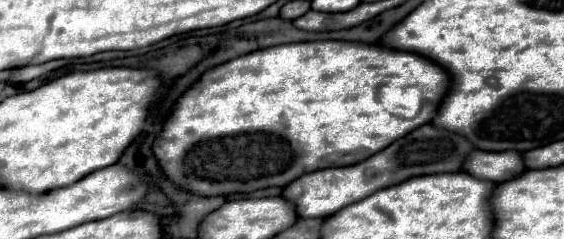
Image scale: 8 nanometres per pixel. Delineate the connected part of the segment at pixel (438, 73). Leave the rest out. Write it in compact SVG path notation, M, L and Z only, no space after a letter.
M312 41L312 43L288 43L288 45L276 45L266 49L252 51L248 55L236 57L232 61L226 61L222 65L216 65L208 69L194 85L190 85L172 107L172 113L166 117L162 131L156 135L152 143L154 157L158 159L158 165L166 179L194 195L202 197L216 197L216 195L234 195L234 193L252 193L260 189L260 171L268 171L268 187L286 187L292 179L298 179L300 175L336 167L336 165L352 165L358 163L376 151L382 151L392 141L408 135L408 131L430 123L432 115L436 113L436 107L440 105L440 99L446 95L450 87L448 73L442 71L440 65L432 63L430 59L424 59L416 53L406 51L392 51L384 49L382 45L364 45L364 43L348 43L348 41Z

